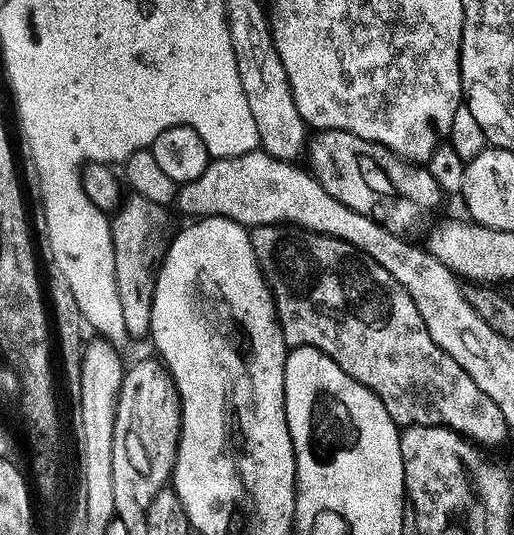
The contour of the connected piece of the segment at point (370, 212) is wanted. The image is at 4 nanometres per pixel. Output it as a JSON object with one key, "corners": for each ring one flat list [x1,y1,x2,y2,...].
{"corners":[[326,129,317,132,306,150,306,161,312,164,310,172,316,182,334,195,342,207,350,207,350,211,374,219,374,223,402,238,422,228,424,220,446,200,445,192,428,167,406,161,386,147,358,139,358,135,346,131]]}

